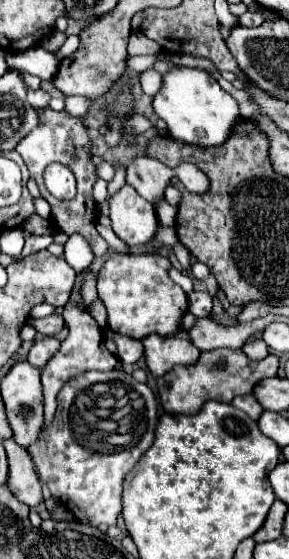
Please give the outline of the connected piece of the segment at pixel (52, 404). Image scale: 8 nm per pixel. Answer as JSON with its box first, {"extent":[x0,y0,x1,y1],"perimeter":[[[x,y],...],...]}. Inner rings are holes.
{"extent":[41,304,119,428],"perimeter":[[[67,304],[63,318],[69,326],[69,336],[65,338],[65,342],[61,342],[59,352],[47,362],[47,366],[41,368],[41,384],[43,384],[43,404],[45,404],[45,428],[53,422],[55,410],[57,410],[57,392],[63,388],[63,384],[73,378],[79,376],[87,370],[113,370],[117,368],[119,360],[117,356],[113,356],[107,348],[105,348],[105,340],[101,334],[101,328],[95,324],[95,320],[85,314],[85,310],[79,310],[77,306]]]}

